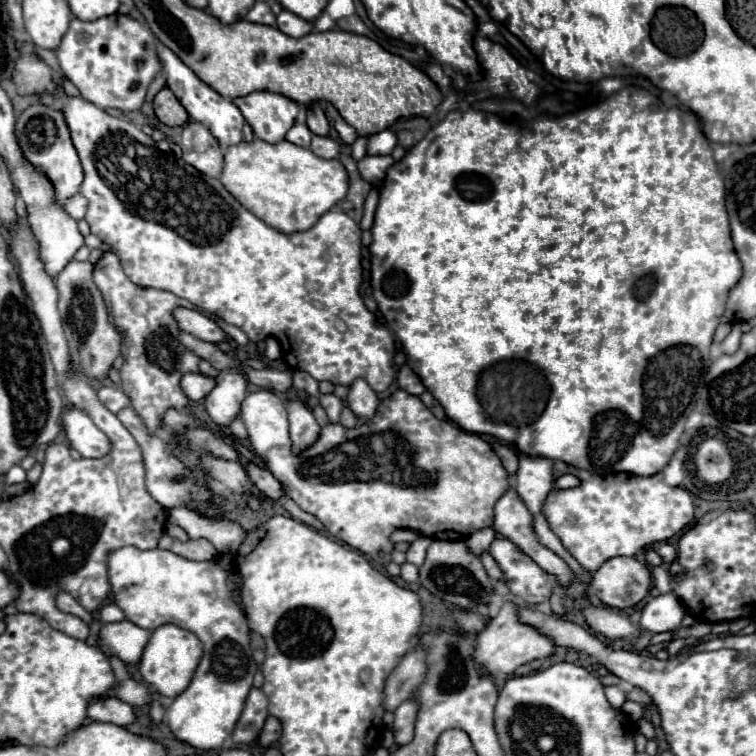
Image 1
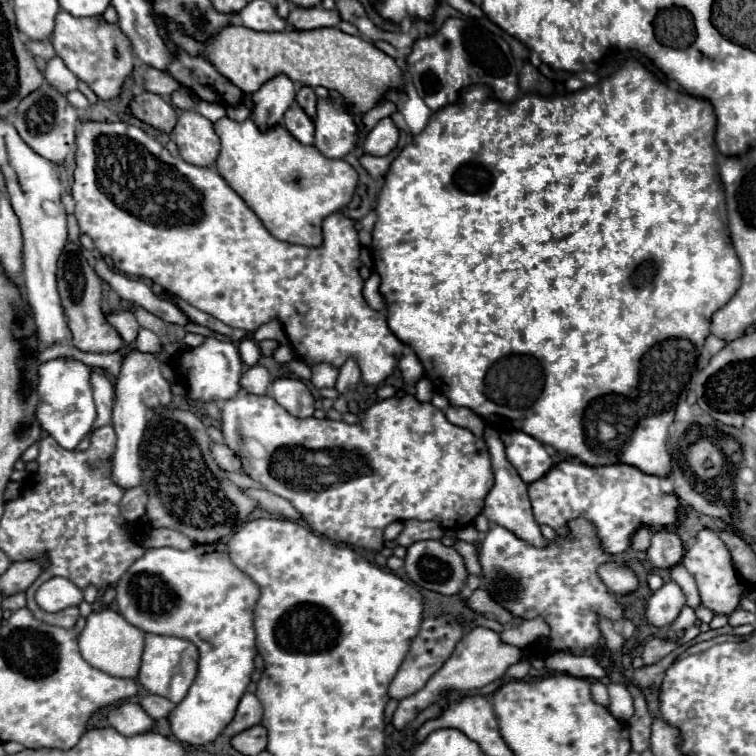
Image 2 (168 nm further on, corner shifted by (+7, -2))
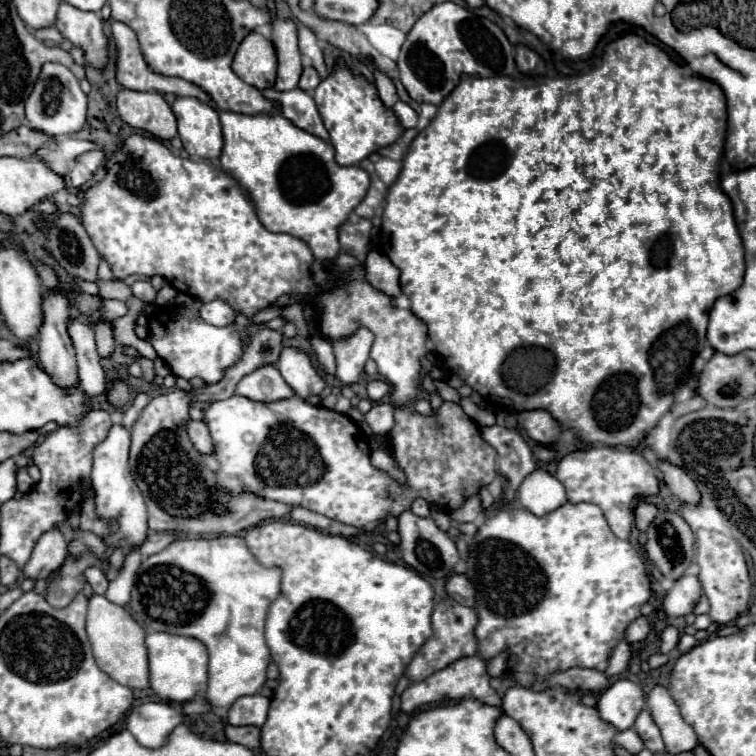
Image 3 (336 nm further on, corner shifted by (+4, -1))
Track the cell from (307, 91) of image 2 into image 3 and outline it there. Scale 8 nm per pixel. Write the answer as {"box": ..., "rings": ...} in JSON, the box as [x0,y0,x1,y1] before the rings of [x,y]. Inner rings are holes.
{"box":[299,67,321,93],"rings":[[[313,67],[303,69],[301,81],[299,81],[299,89],[303,89],[303,91],[311,93],[311,91],[315,91],[315,87],[317,87],[319,83],[321,83],[321,79],[319,79],[319,75],[317,75],[317,71],[315,71]]]}

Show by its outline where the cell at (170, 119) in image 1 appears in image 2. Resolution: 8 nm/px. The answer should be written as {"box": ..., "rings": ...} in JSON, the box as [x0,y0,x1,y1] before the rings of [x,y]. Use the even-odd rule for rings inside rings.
{"box":[130,92,176,132],"rings":[[[150,92],[136,94],[134,100],[130,102],[130,112],[138,120],[150,124],[160,132],[172,132],[176,126],[176,112],[158,94],[150,94]]]}

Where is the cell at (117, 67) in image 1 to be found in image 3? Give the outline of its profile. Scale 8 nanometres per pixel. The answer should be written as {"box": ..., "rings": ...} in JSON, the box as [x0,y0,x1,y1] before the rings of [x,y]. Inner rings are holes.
{"box":[55,3,109,71],"rings":[[[69,3],[59,5],[55,27],[63,39],[71,41],[73,47],[79,47],[85,53],[85,61],[103,71],[109,63],[109,37],[103,31],[103,19],[99,13],[81,11]]]}

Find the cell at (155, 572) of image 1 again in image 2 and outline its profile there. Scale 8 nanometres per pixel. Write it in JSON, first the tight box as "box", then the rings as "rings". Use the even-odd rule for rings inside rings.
{"box":[116,544,258,744],"rings":[[[214,544],[216,548],[204,552],[204,546],[194,546],[190,550],[176,548],[150,548],[146,554],[136,560],[126,574],[118,580],[116,606],[118,612],[136,628],[150,634],[168,634],[180,636],[194,642],[200,650],[198,674],[186,694],[186,698],[176,706],[170,714],[172,734],[186,744],[208,744],[216,740],[216,736],[232,722],[236,706],[250,684],[250,676],[254,672],[256,650],[256,634],[254,634],[254,602],[258,600],[258,584],[242,574],[232,562],[228,548]]]}

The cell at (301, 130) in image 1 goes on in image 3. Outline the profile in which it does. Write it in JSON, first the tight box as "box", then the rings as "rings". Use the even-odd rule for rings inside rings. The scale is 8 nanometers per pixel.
{"box":[262,88,329,141],"rings":[[[273,88],[263,90],[262,94],[266,99],[279,101],[283,105],[283,115],[293,125],[297,125],[299,129],[303,129],[303,131],[307,131],[307,133],[323,139],[323,141],[329,139],[311,95],[307,95],[301,89],[279,93]]]}

